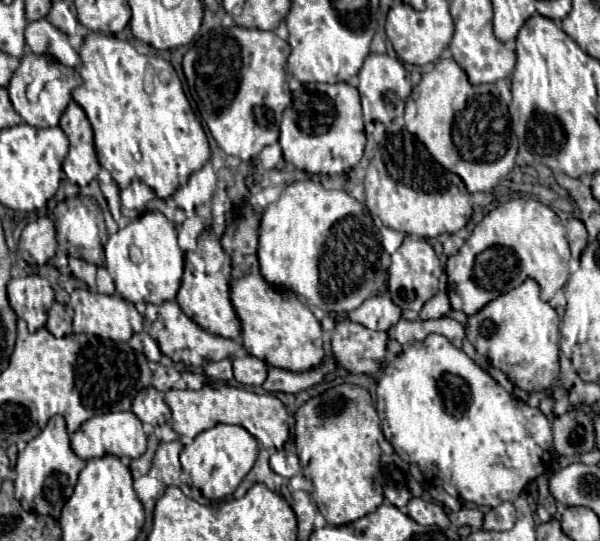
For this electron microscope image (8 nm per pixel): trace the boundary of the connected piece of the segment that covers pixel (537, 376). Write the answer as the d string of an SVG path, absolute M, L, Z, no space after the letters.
M527 279L523 285L499 295L497 299L489 301L481 311L467 317L465 333L467 341L477 349L479 355L487 357L491 365L501 369L515 387L527 393L547 391L559 379L559 317L555 309L539 297L539 285L533 279Z

